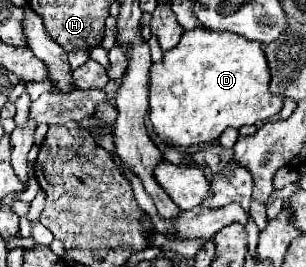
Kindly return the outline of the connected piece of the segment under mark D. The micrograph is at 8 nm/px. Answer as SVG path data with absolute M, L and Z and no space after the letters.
M204 28L186 30L178 46L164 52L162 62L150 66L150 122L156 136L168 146L188 148L218 140L226 128L240 128L256 120L272 118L282 108L282 98L268 92L268 62L258 42L230 32L212 32Z

